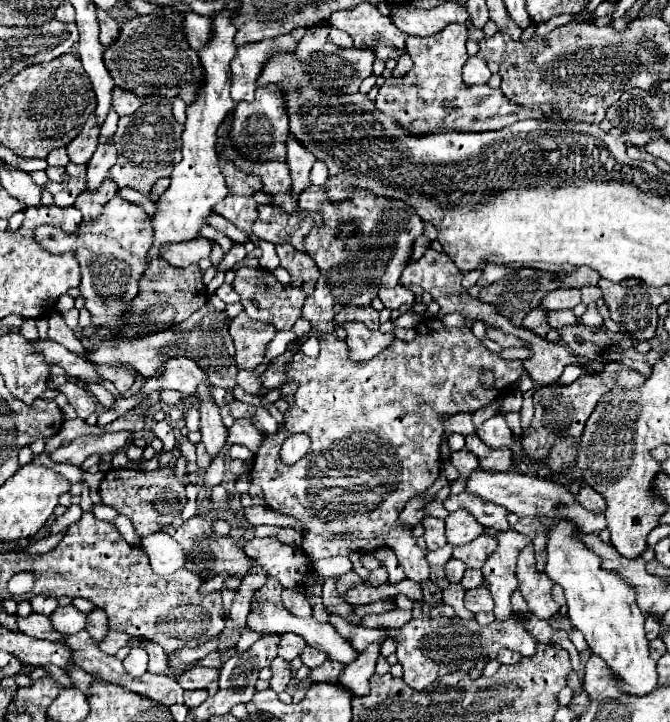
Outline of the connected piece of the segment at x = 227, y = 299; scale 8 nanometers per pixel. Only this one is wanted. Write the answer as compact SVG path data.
M224 283L218 291L216 291L216 295L224 301L224 303L238 303L240 301L240 295L232 289L232 285L228 285L228 283Z

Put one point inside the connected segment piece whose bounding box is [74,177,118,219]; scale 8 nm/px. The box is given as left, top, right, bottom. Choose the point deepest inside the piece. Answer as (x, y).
(90, 203)

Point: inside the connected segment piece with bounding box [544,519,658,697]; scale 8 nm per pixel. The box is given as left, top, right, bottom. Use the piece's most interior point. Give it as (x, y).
(599, 604)

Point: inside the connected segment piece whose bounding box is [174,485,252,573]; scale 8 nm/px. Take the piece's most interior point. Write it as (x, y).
(196, 537)

